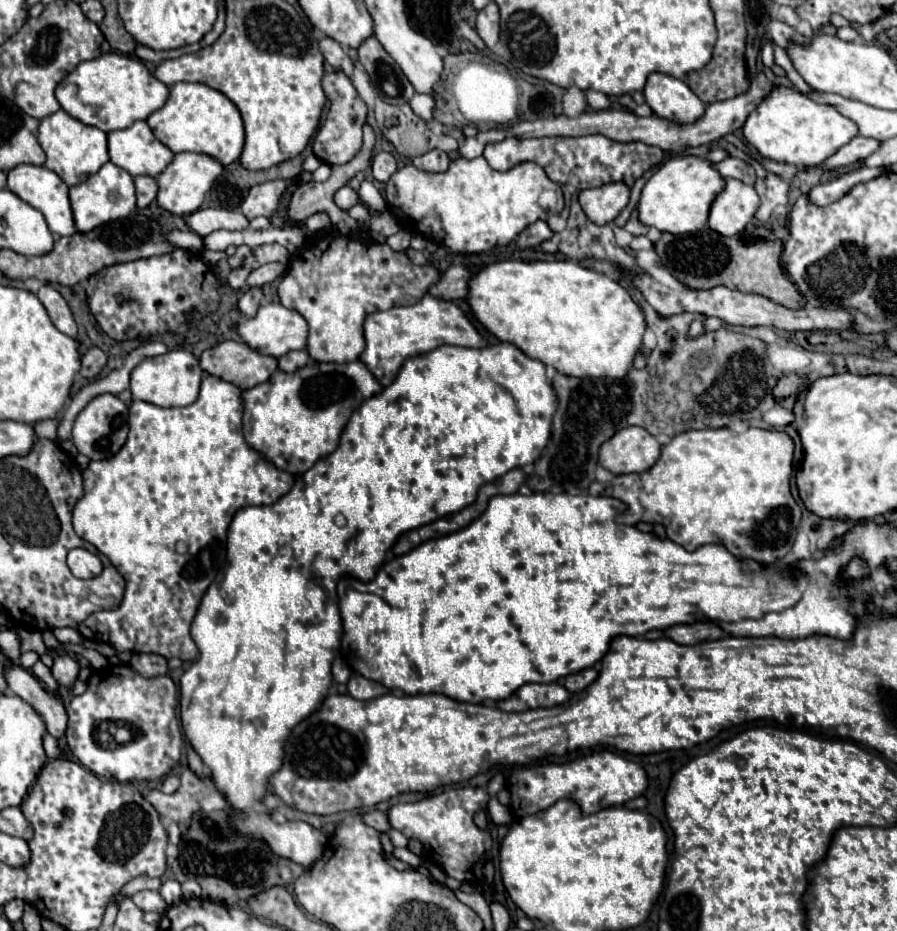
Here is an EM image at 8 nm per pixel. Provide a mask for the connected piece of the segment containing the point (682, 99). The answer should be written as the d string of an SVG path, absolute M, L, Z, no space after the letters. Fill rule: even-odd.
M664 73L648 75L644 97L658 117L680 121L680 125L688 125L688 121L698 121L706 109L686 81Z

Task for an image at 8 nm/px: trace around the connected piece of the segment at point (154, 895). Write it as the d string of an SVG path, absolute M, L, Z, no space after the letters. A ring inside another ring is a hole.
M140 891L132 897L132 901L142 909L142 911L158 911L164 913L168 909L166 901L158 891Z

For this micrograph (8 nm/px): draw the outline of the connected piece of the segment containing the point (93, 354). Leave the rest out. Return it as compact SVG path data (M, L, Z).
M90 347L84 355L82 355L82 367L80 367L80 375L86 379L94 379L102 367L106 365L106 355L100 347Z

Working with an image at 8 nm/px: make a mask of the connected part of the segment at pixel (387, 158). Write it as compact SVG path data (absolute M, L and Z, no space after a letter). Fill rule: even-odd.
M378 153L372 161L372 173L374 173L374 179L376 181L382 181L386 183L390 179L390 175L396 171L398 163L396 163L396 157L392 153Z

